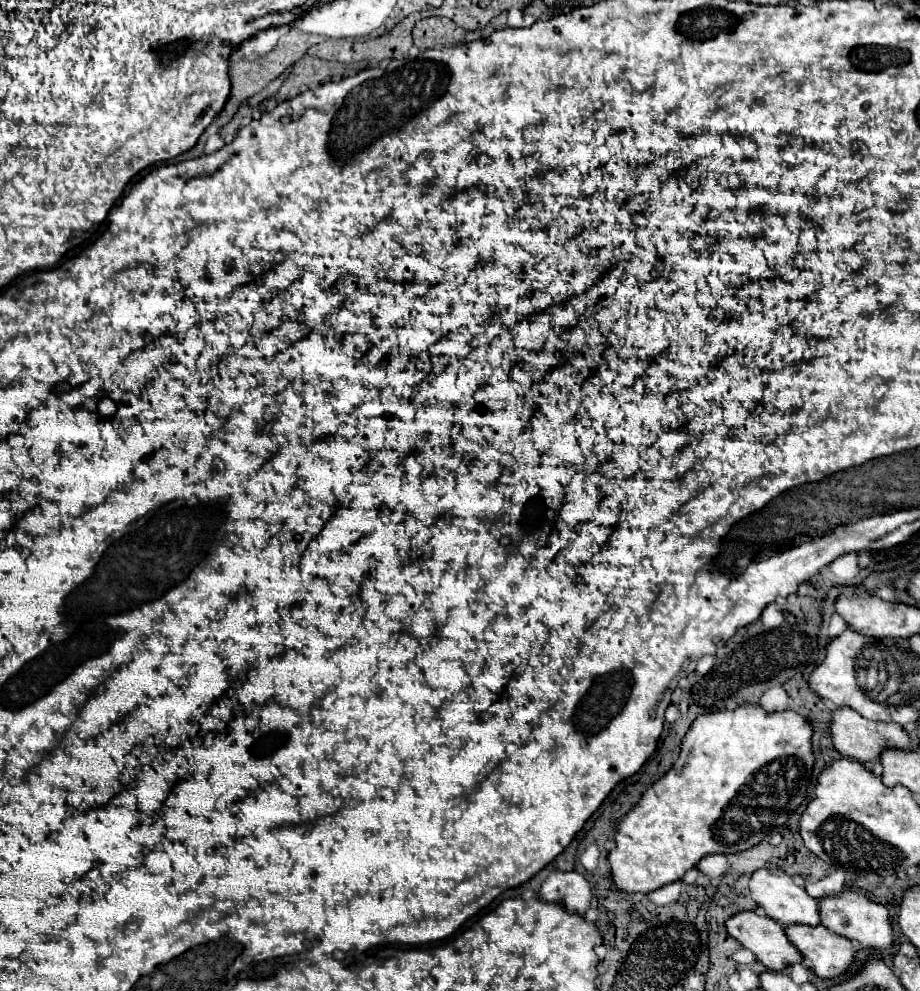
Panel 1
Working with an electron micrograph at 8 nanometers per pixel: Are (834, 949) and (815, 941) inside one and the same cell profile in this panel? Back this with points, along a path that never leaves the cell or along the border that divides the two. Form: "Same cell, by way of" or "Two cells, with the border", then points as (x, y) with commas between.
Same cell, by way of (829, 946)

